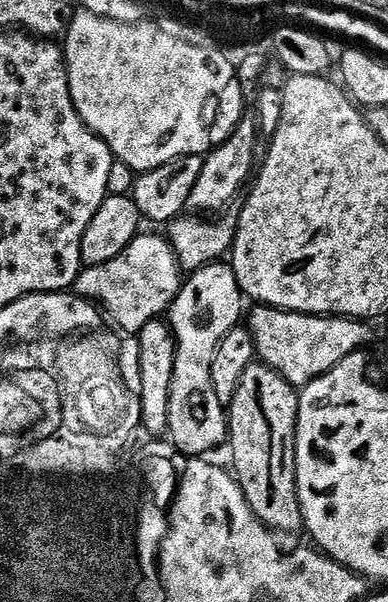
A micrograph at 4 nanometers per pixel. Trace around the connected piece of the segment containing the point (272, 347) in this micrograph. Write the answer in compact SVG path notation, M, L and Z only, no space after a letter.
M255 306L245 316L245 328L255 344L254 355L267 367L281 374L289 383L302 386L313 382L321 374L333 370L337 362L349 358L349 354L366 349L371 340L370 323L352 320L349 316L306 316L303 312L287 312L284 308Z

